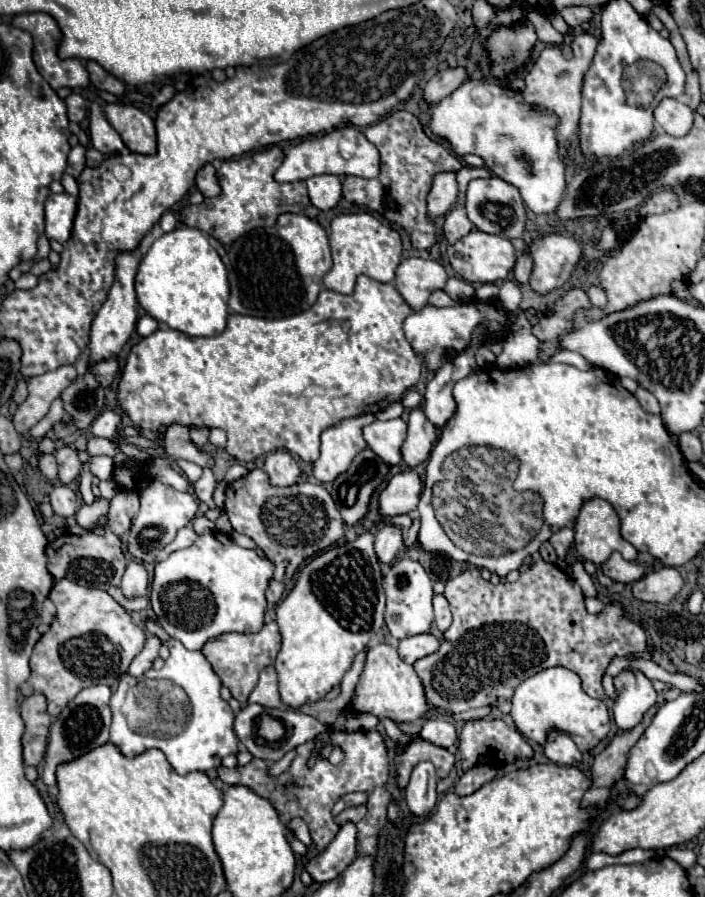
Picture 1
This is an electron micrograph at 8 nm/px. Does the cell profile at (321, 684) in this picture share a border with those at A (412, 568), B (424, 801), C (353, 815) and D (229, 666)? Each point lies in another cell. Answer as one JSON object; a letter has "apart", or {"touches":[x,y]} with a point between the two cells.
{"A":{"touches":[385,602]},"B":"apart","C":"apart","D":{"touches":[281,641]}}

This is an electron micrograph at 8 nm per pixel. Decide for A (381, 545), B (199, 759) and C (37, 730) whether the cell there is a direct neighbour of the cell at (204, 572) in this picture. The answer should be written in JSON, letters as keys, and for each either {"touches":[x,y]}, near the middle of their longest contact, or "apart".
{"A":"apart","B":{"touches":[184,645]},"C":"apart"}

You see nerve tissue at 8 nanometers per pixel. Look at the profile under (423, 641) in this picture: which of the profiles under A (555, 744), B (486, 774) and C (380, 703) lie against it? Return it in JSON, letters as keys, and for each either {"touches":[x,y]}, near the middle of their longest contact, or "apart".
{"A":"apart","B":"apart","C":{"touches":[400,656]}}

